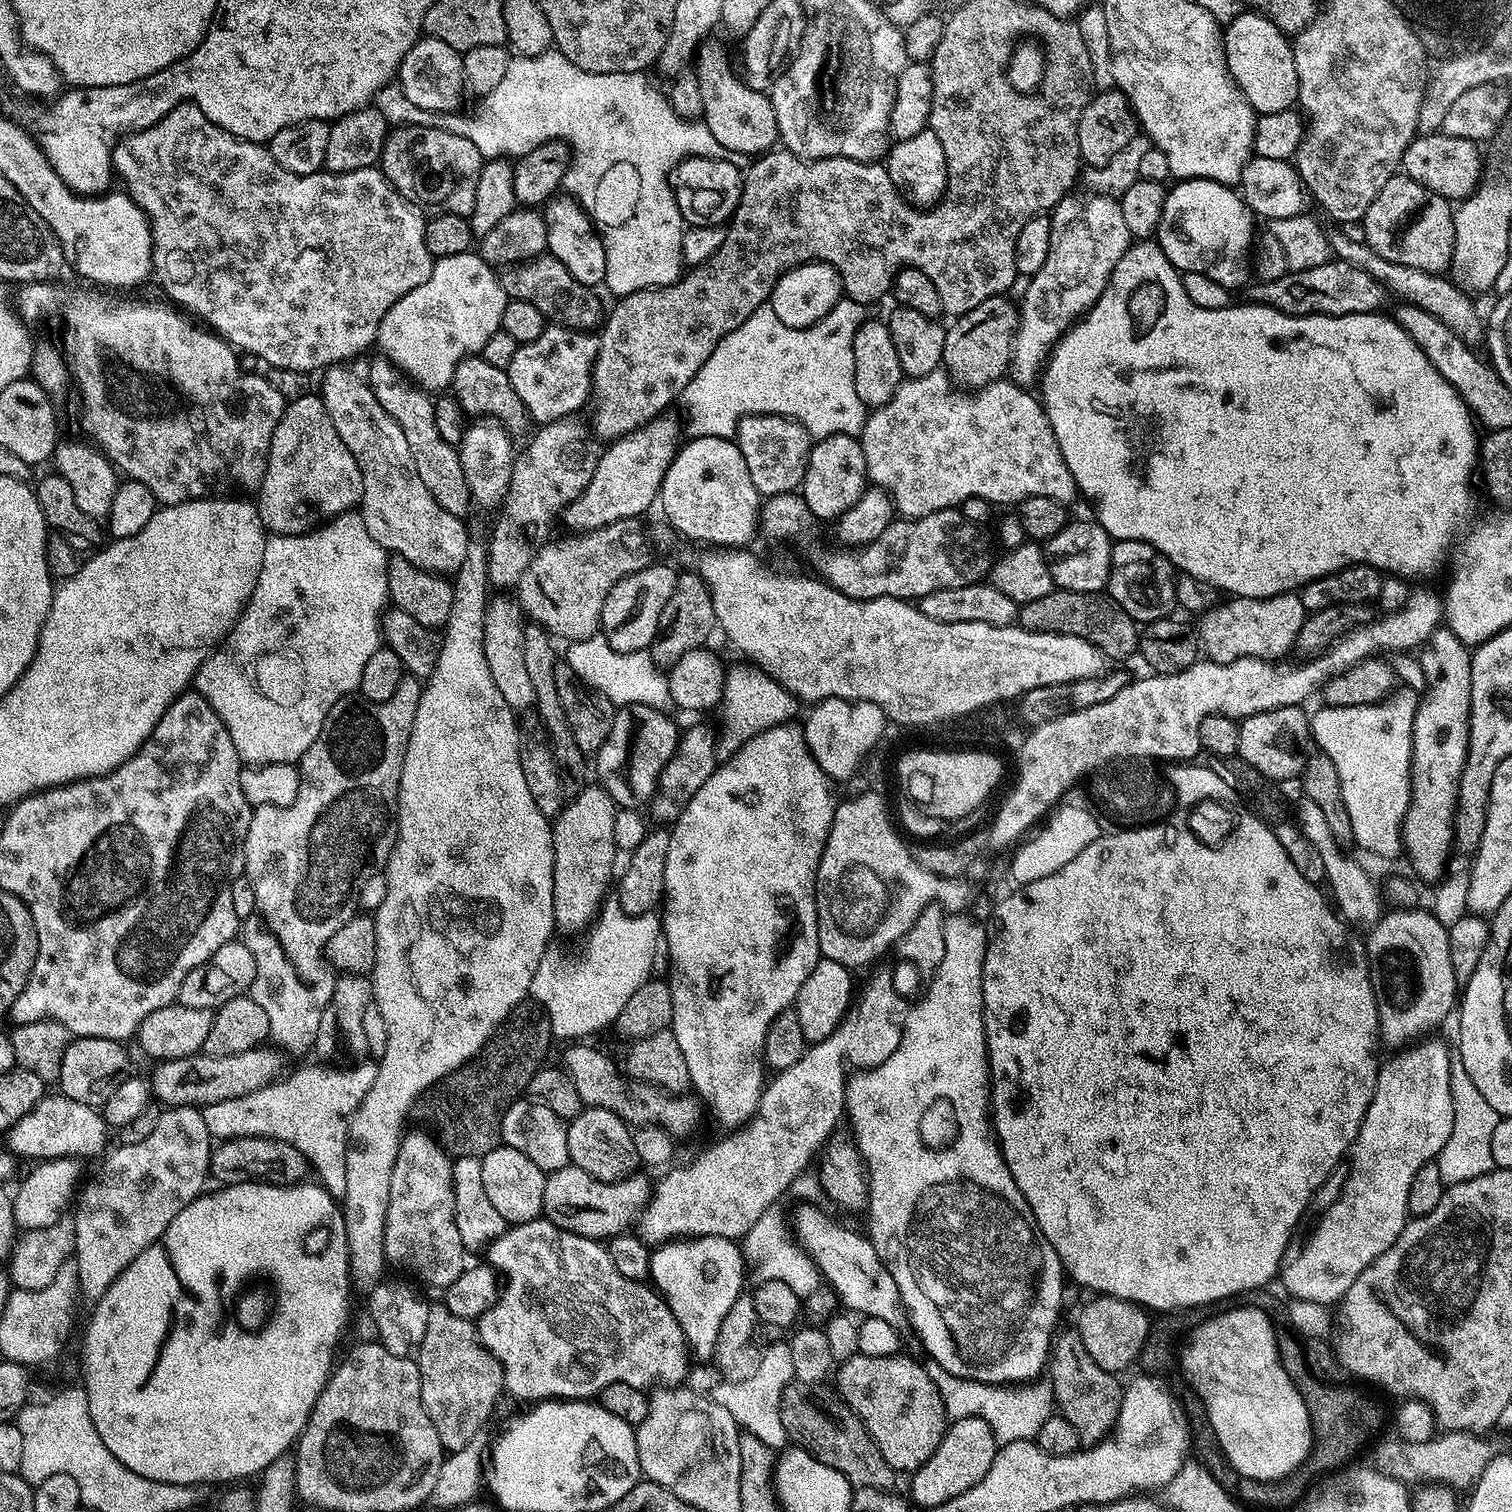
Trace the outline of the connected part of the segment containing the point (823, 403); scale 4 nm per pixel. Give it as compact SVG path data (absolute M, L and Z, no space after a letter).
M841 298L816 324L808 328L786 326L774 314L771 306L754 310L751 321L738 330L726 334L722 342L706 358L702 370L686 386L682 404L692 411L692 428L696 436L735 437L740 417L770 414L791 416L799 420L808 435L816 440L827 436L846 434L859 437L864 429L866 409L858 390L854 390L854 334L869 319L867 307L847 298Z

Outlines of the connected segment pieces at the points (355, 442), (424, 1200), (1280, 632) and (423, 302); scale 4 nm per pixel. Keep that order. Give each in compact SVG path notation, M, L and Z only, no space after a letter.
M329 366L323 369L324 381L318 389L324 402L324 409L330 414L330 422L334 422L334 430L338 430L338 438L346 442L346 450L356 456L362 474L364 494L360 498L358 511L364 517L366 530L370 530L370 538L378 542L389 553L406 558L414 566L425 568L427 572L437 574L455 574L462 566L468 553L470 537L464 529L465 521L461 517L450 514L434 502L434 494L426 490L422 478L418 478L418 466L414 466L414 458L410 458L410 445L406 443L406 434L402 434L402 426L382 410L382 402L374 398L372 387L363 375L355 376L348 366Z
M409 1131L400 1141L398 1158L390 1174L390 1202L386 1210L384 1231L384 1258L389 1265L401 1268L417 1276L432 1288L445 1290L455 1282L466 1269L466 1253L462 1238L458 1238L458 1226L454 1218L454 1186L452 1185L453 1161L435 1135Z
M1295 591L1281 596L1267 596L1264 600L1237 596L1217 603L1199 617L1198 635L1207 659L1229 664L1240 658L1279 661L1279 656L1291 653L1296 646L1298 630L1302 630L1306 615L1299 595Z
M475 251L454 254L454 258L436 260L430 278L422 286L414 286L382 318L376 332L376 344L386 359L417 388L428 394L440 394L451 385L458 362L467 356L483 353L490 334L500 331L502 310L508 305L500 277Z

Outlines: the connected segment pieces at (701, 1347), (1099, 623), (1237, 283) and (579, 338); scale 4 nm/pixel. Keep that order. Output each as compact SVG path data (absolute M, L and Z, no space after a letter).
M725 1236L678 1238L652 1252L651 1283L678 1318L691 1353L711 1361L719 1327L735 1300L745 1291L746 1265L741 1245Z
M1053 590L1046 598L1038 598L1021 605L1019 625L1028 632L1053 632L1063 636L1082 638L1090 642L1109 661L1136 656L1140 642L1137 621L1115 604L1111 596L1100 592L1065 592Z
M1182 180L1173 185L1173 188L1167 189L1168 197L1162 210L1162 222L1155 235L1166 258L1181 274L1185 272L1206 274L1206 278L1214 278L1214 282L1230 290L1240 287L1243 289L1250 280L1250 253L1254 248L1254 236L1252 240L1254 213L1244 203L1243 195L1235 187L1219 184L1213 180Z
M548 326L542 334L538 334L538 338L534 338L534 342L517 347L506 371L514 394L518 394L518 398L526 406L528 415L537 425L543 426L561 420L563 416L579 413L579 408L587 402L592 392L592 366L596 363L599 345L599 339L591 331Z

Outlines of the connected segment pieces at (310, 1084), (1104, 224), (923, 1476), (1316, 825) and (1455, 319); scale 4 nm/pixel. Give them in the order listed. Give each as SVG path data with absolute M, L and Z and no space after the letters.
M367 1061L352 1068L304 1066L284 1080L275 1080L252 1094L208 1104L202 1110L203 1121L216 1140L270 1137L292 1144L302 1152L313 1171L316 1170L321 1187L337 1200L343 1199L348 1121L374 1084L379 1068L377 1063Z
M1094 194L1090 200L1078 200L1072 195L1065 195L1051 213L1050 254L1046 254L1042 270L1027 281L1024 301L1018 304L1010 376L1021 386L1032 386L1041 379L1054 346L1098 302L1114 266L1118 266L1134 240L1126 230L1119 199Z
M971 1416L952 1420L945 1429L944 1441L939 1444L938 1450L913 1473L911 1493L909 1492L911 1501L916 1506L918 1504L934 1510L958 1494L965 1493L985 1477L999 1449L993 1430L984 1419Z
M1299 795L1294 810L1294 823L1303 837L1310 842L1317 861L1322 864L1326 880L1332 892L1331 899L1339 912L1339 915L1351 926L1360 929L1370 928L1382 915L1380 909L1380 896L1375 884L1367 872L1352 858L1345 856L1345 852L1339 845L1327 825L1327 819L1323 816L1320 806L1315 805L1308 796Z
M1347 234L1329 235L1328 246L1334 253L1335 259L1350 262L1358 266L1358 270L1366 270L1370 278L1374 278L1383 286L1385 293L1392 295L1393 292L1394 295L1400 296L1396 298L1403 298L1407 303L1426 310L1426 314L1434 314L1434 318L1446 322L1446 326L1450 326L1450 330L1454 330L1454 334L1458 334L1458 338L1462 338L1464 344L1477 346L1476 344L1485 343L1486 324L1482 319L1482 312L1480 316L1475 302L1472 301L1475 299L1469 293L1464 292L1457 283L1453 283L1447 275L1414 270L1398 262L1390 262L1379 256L1369 244L1352 241Z

